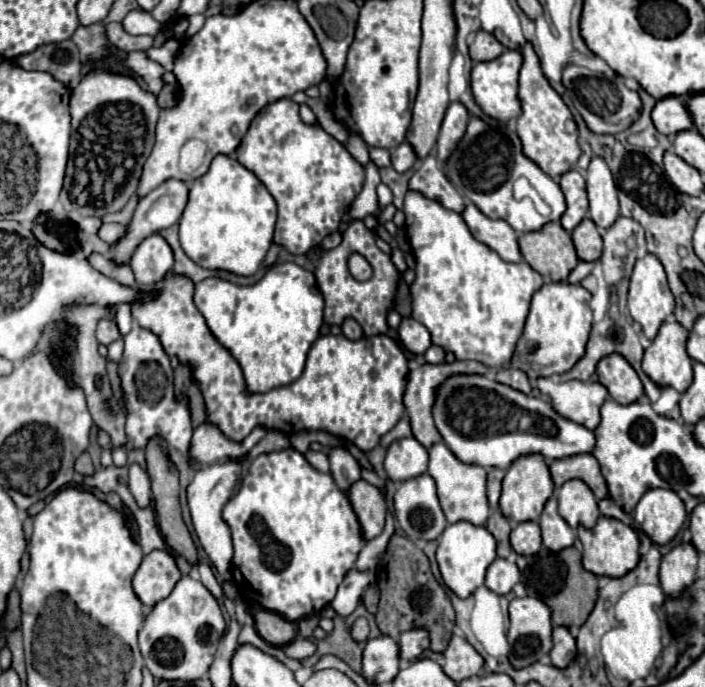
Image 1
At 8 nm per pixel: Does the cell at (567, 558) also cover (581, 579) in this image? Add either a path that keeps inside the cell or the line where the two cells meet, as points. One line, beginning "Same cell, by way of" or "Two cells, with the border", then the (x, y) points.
Same cell, by way of (574, 570)

